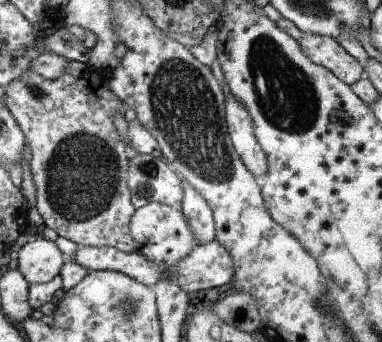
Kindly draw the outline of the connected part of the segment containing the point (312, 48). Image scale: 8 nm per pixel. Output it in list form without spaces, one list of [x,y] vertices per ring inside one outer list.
[[[280,18],[276,26],[286,31],[300,44],[304,56],[310,62],[324,66],[341,82],[352,85],[364,77],[365,72],[360,62],[350,56],[336,39],[322,34],[304,33],[298,30],[294,23],[284,18]]]

